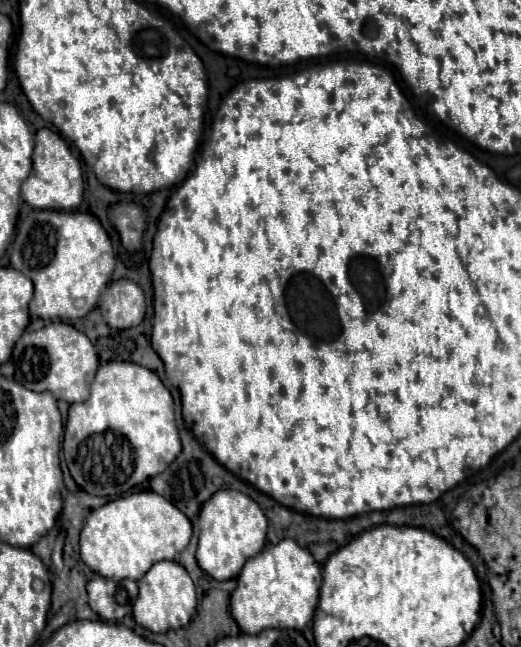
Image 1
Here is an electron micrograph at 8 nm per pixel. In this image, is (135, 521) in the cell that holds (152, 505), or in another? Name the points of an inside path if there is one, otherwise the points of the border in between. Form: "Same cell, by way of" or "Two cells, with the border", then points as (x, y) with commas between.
Same cell, by way of (130, 504)

